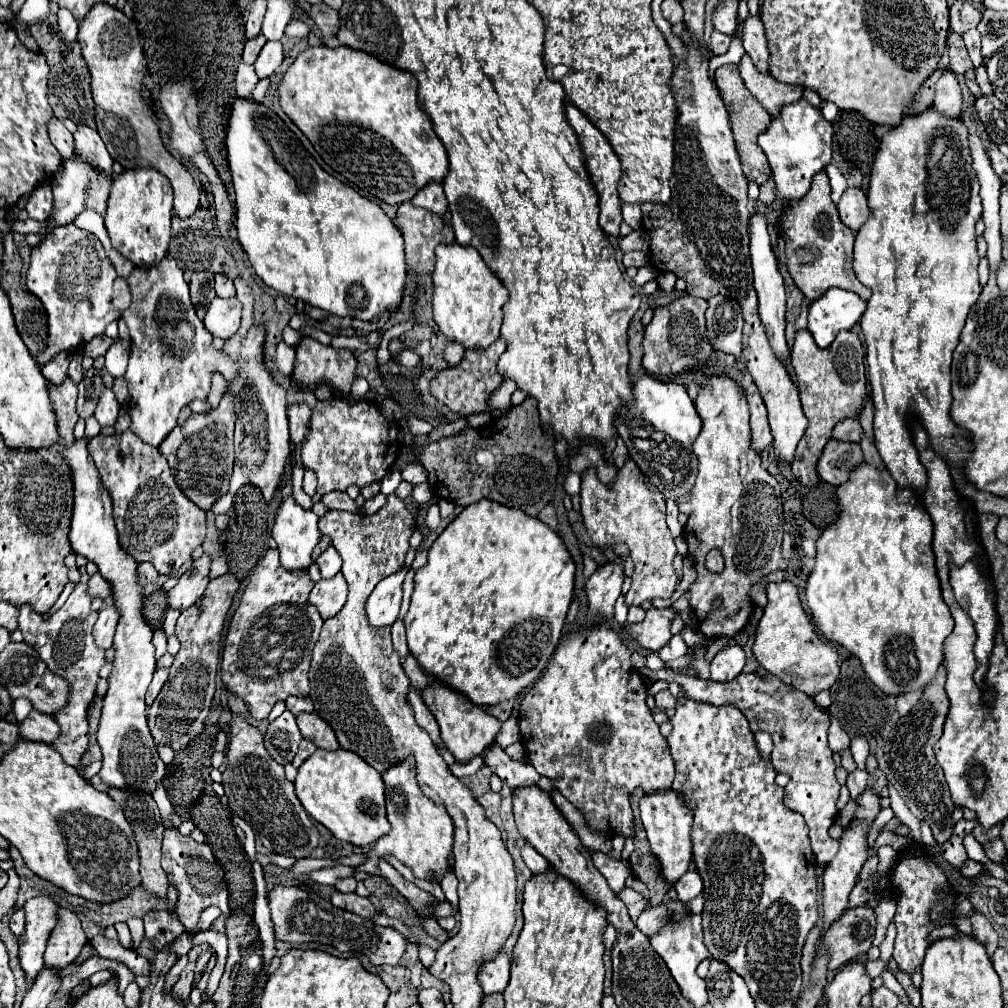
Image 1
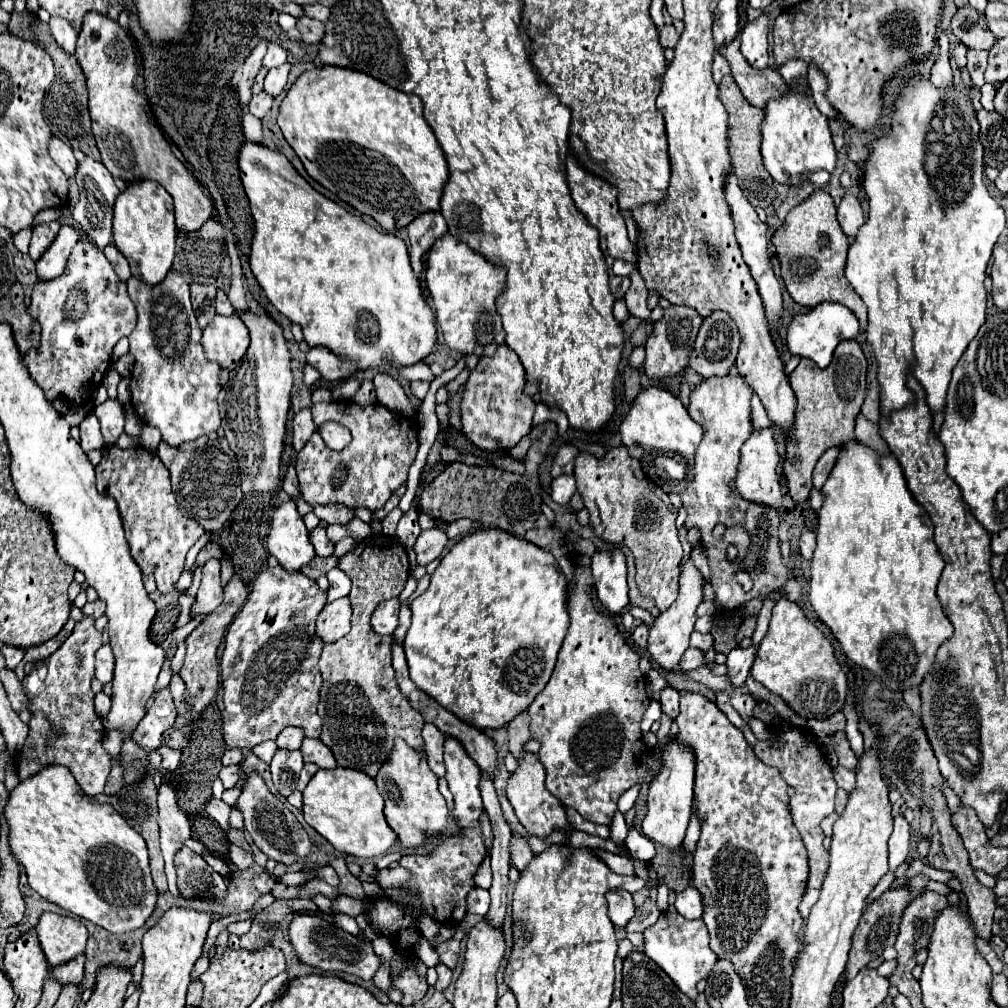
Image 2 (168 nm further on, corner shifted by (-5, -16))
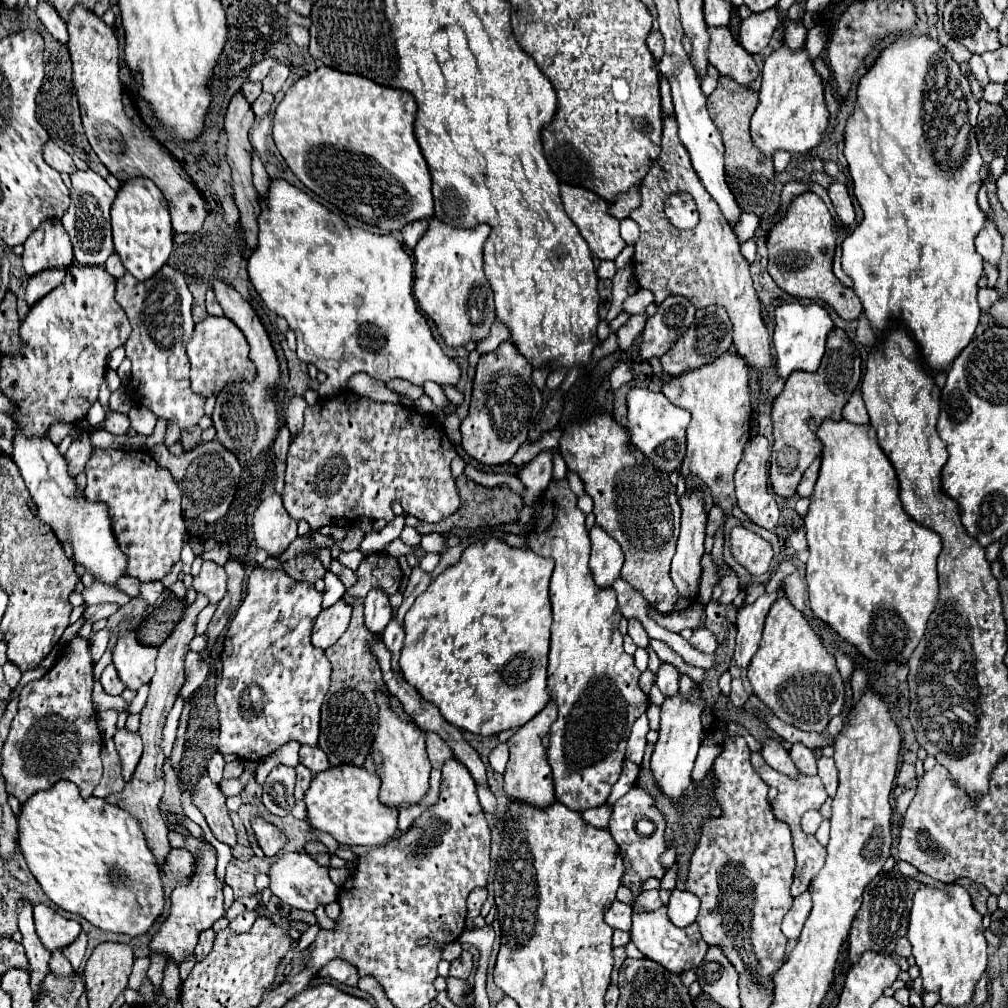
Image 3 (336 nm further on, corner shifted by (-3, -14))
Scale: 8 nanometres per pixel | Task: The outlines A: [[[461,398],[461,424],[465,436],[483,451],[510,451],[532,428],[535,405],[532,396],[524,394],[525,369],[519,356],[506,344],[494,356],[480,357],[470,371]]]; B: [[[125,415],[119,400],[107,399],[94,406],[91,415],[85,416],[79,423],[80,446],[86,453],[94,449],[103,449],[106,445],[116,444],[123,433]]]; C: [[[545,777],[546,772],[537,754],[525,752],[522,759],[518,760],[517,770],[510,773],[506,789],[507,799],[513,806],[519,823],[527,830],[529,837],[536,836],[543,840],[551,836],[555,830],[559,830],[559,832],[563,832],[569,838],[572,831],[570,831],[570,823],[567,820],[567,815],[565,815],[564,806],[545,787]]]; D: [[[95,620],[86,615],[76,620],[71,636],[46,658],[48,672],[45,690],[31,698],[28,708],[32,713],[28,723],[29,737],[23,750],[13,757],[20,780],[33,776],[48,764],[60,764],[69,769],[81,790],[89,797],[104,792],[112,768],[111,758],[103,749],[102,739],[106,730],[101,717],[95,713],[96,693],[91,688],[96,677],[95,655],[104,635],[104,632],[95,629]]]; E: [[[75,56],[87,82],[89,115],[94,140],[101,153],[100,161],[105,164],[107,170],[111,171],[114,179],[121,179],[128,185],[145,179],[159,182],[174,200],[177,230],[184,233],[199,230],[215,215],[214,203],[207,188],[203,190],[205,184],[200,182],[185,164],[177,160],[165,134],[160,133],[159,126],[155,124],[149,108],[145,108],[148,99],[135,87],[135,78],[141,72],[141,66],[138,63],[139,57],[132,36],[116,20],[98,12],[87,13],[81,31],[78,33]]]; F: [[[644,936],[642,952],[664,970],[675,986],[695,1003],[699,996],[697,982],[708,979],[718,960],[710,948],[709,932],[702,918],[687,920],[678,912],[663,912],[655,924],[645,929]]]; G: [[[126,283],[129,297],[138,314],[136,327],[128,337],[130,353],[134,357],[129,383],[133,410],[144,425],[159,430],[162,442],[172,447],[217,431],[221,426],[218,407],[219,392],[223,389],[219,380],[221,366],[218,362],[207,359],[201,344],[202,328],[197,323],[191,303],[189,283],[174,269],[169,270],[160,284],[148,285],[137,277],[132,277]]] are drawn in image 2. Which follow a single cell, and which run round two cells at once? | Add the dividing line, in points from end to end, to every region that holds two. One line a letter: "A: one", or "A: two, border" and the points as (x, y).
A: one
B: two, border (92, 414), (98, 420), (99, 430), (105, 445)
C: one
D: one
E: one
F: one
G: one

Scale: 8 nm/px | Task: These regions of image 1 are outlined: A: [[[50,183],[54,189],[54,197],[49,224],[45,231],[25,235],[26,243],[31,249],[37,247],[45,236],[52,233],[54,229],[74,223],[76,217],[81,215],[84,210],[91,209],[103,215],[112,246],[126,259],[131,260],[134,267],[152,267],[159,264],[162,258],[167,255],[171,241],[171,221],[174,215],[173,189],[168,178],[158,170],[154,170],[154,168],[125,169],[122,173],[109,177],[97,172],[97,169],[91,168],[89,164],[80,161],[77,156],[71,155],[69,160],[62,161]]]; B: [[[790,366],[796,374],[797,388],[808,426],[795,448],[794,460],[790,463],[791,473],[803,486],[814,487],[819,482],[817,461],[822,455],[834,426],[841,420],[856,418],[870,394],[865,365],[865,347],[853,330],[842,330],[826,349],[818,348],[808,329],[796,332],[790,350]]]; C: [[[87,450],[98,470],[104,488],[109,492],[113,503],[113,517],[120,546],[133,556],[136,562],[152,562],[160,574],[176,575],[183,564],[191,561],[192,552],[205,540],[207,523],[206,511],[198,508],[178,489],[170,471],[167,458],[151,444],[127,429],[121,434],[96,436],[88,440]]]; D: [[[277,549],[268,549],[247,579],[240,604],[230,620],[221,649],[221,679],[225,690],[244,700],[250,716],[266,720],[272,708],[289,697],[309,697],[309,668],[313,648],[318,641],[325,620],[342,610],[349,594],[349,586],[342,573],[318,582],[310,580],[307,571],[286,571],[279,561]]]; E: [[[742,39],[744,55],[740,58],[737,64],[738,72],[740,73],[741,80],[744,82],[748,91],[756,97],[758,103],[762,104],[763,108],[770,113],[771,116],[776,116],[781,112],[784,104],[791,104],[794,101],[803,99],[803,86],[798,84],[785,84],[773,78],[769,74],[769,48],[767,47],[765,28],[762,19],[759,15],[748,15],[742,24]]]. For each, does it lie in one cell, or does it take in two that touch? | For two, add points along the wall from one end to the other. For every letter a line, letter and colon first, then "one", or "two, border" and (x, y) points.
A: two, border (113, 177), (107, 195), (104, 215)
B: one
C: one
D: two, border (315, 583), (311, 587), (307, 601), (313, 605), (323, 621)
E: two, border (744, 53), (755, 67), (760, 71), (768, 73)

